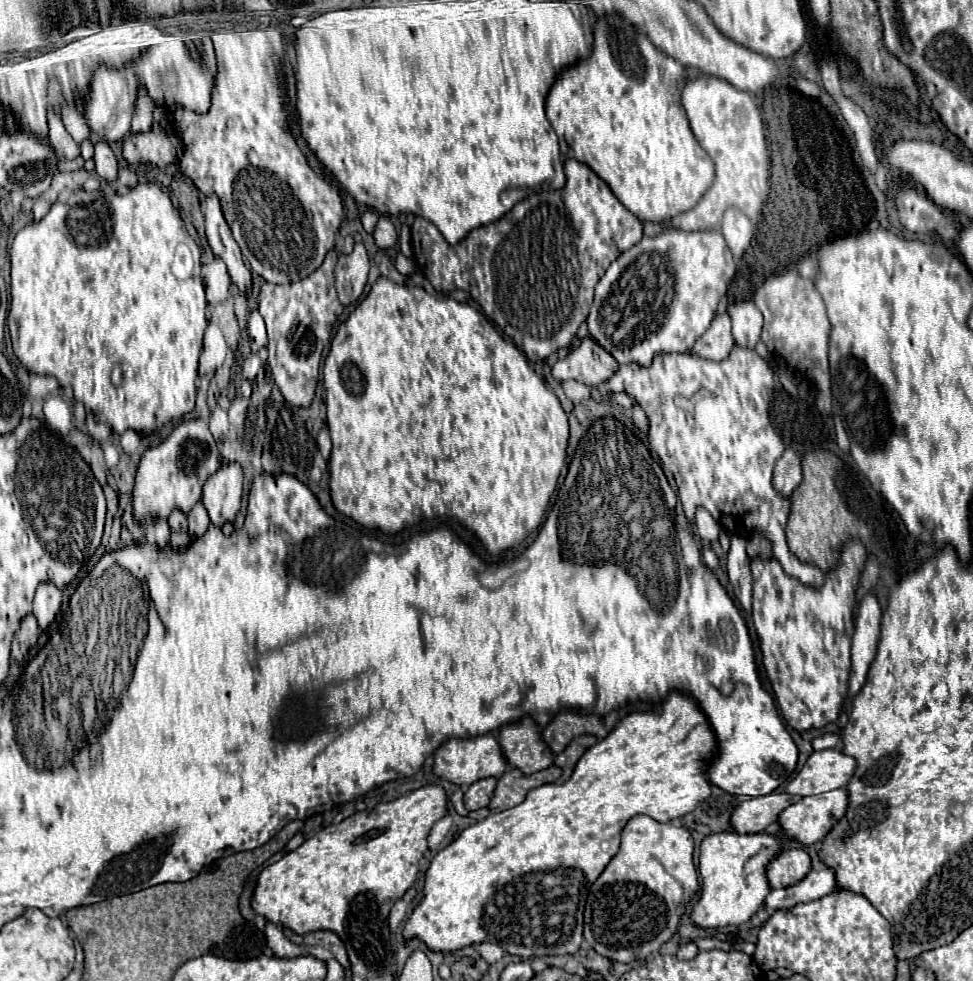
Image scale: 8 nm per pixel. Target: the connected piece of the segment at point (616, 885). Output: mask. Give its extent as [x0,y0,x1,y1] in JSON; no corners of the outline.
[583,814,699,962]

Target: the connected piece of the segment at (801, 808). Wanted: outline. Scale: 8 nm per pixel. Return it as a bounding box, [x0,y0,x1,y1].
[779,788,849,844]

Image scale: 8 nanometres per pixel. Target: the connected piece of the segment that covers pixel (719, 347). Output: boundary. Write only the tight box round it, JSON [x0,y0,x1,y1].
[691,314,735,360]

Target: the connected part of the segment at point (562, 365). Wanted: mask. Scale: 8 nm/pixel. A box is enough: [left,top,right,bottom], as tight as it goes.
[551,336,619,386]

